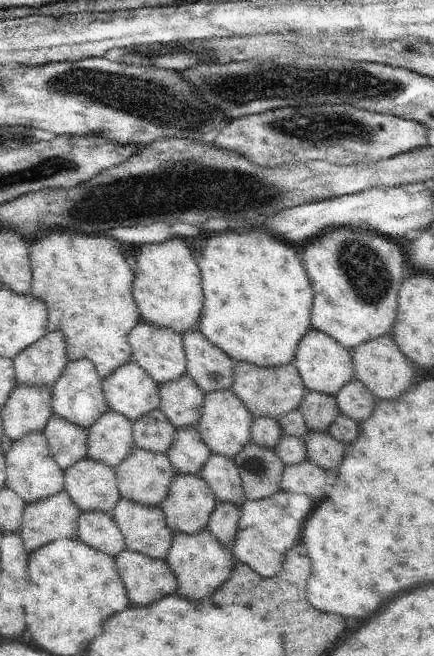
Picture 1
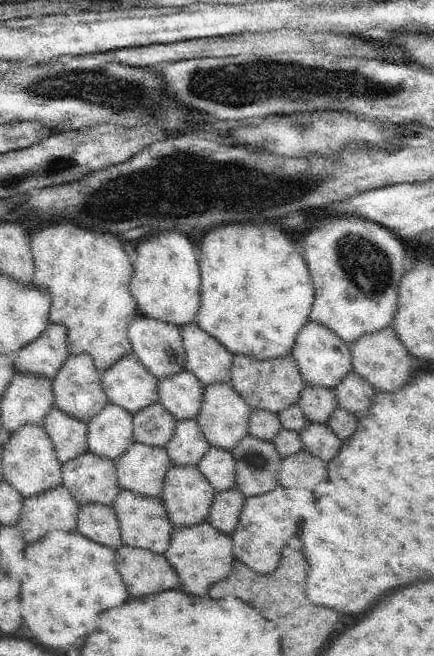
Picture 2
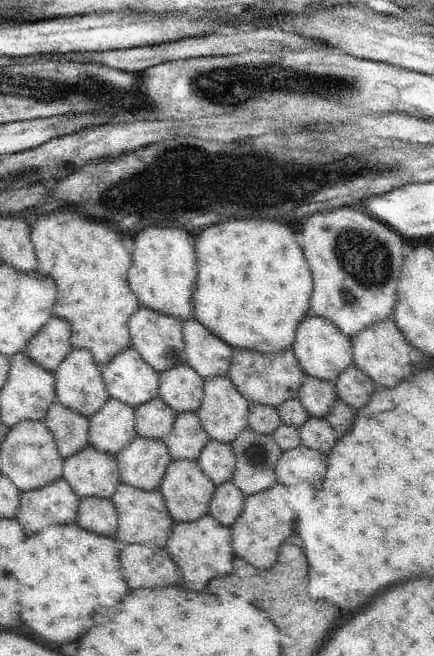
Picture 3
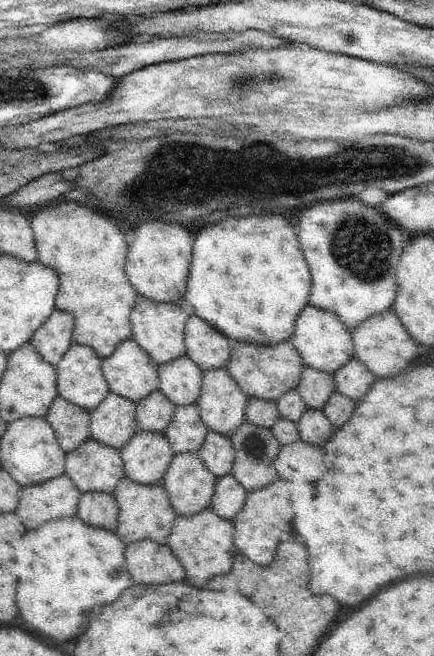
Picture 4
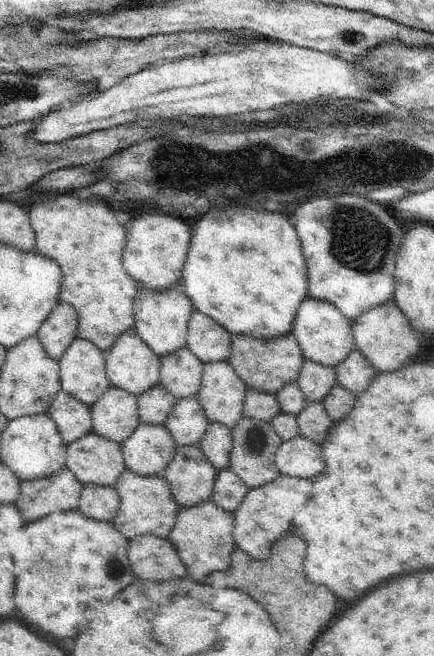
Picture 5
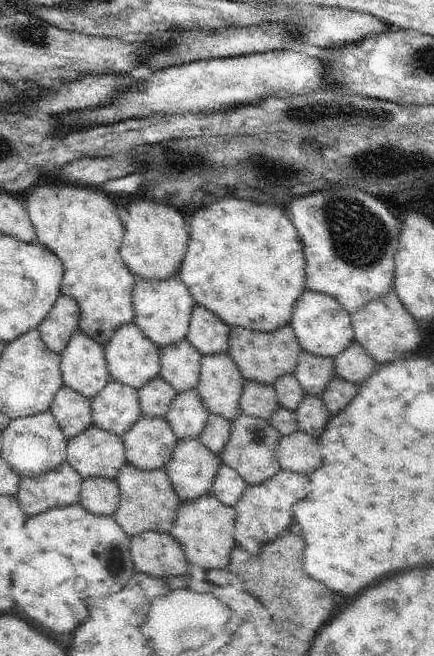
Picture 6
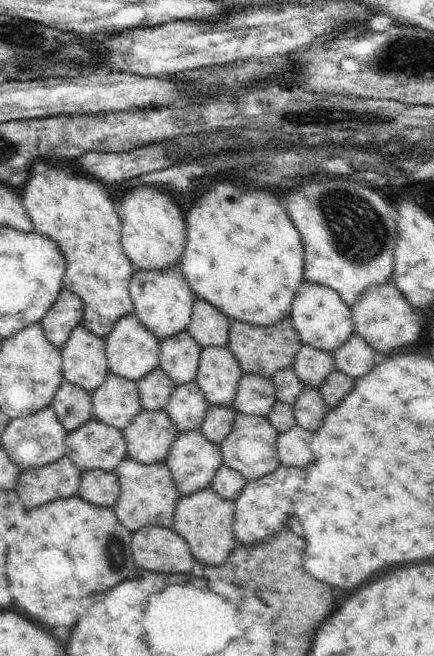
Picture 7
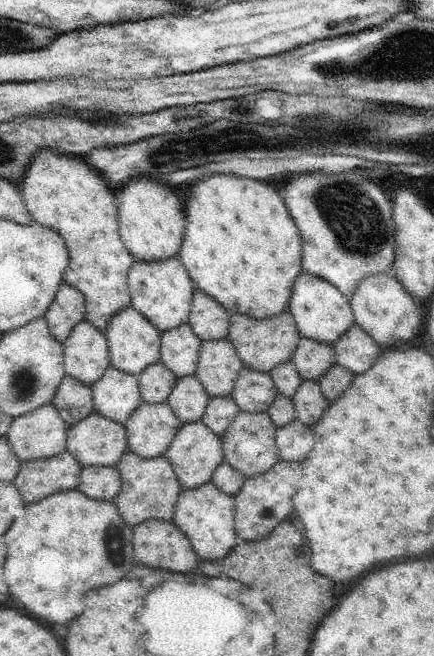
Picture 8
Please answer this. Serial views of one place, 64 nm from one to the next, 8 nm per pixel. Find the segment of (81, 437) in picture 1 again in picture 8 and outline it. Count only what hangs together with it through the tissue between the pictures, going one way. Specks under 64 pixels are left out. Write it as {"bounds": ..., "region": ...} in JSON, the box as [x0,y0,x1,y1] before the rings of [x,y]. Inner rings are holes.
{"bounds":[53,376,95,427],"region":[[[65,376],[56,392],[53,404],[58,408],[60,416],[68,427],[95,411],[91,386],[82,384],[72,376]]]}

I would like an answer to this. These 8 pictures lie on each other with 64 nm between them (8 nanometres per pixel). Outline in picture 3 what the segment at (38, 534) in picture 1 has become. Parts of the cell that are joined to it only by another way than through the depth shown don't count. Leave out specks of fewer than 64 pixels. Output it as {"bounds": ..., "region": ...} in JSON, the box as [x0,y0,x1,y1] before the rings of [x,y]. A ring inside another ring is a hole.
{"bounds":[16,478,81,535],"region":[[[60,478],[40,490],[23,492],[16,518],[27,535],[36,534],[52,524],[74,524],[81,500],[70,484]]]}

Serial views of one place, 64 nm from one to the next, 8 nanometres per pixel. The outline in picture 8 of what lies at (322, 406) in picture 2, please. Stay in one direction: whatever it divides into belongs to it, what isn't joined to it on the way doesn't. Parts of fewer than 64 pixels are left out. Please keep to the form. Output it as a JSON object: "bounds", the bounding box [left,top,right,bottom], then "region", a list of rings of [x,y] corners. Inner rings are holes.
{"bounds":[293,338,337,382],"region":[[[300,338],[294,352],[293,364],[303,382],[319,380],[326,371],[337,363],[335,347],[330,343],[316,342],[310,338]]]}

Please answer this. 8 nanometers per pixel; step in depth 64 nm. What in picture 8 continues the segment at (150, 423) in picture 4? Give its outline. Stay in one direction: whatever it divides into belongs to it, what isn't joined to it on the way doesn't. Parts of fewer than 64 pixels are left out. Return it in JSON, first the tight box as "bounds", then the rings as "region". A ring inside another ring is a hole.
{"bounds":[139,361,177,404],"region":[[[160,361],[148,366],[139,375],[139,390],[143,403],[162,404],[162,402],[167,402],[177,380],[176,376]]]}

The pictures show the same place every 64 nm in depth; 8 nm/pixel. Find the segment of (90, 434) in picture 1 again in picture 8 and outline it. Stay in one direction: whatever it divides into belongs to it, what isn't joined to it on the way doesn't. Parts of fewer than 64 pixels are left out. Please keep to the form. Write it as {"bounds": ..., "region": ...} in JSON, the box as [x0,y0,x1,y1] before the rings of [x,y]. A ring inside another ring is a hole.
{"bounds":[91,367,143,425],"region":[[[109,367],[91,390],[95,411],[118,424],[125,425],[143,403],[139,375],[126,374],[116,368]]]}

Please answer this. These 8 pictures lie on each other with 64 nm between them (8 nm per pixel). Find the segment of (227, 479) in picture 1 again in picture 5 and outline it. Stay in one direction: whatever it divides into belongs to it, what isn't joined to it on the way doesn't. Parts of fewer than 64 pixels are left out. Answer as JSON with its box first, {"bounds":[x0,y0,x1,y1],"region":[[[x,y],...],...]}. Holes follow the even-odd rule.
{"bounds":[198,421,233,470],"region":[[[210,421],[204,436],[198,443],[206,458],[209,458],[218,470],[229,467],[229,454],[233,445],[229,426]]]}

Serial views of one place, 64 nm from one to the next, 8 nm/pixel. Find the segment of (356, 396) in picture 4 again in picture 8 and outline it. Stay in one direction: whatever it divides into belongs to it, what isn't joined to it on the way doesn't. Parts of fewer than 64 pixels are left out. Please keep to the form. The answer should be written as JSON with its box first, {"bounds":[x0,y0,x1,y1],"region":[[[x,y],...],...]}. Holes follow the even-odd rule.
{"bounds":[335,323,382,376],"region":[[[354,323],[346,332],[335,342],[335,353],[337,363],[340,366],[351,370],[355,376],[366,372],[370,366],[374,366],[374,362],[378,360],[378,356],[382,353],[381,346],[359,325]]]}

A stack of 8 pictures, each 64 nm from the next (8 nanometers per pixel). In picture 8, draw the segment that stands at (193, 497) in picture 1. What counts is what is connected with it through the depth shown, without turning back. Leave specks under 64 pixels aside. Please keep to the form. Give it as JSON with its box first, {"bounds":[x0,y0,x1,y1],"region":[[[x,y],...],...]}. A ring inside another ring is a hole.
{"bounds":[164,420,224,491],"region":[[[201,420],[181,426],[164,456],[170,462],[182,491],[198,488],[211,481],[214,472],[224,463],[222,440]]]}

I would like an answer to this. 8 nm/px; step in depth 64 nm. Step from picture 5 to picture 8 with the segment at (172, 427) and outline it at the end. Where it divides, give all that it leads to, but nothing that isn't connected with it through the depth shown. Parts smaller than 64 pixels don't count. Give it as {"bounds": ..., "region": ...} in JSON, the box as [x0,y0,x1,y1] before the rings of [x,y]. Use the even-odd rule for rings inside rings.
{"bounds":[167,374,210,425],"region":[[[190,374],[190,376],[177,380],[167,403],[183,425],[201,420],[209,400],[210,396],[204,390],[204,386],[200,384],[200,380],[196,378],[195,374]]]}

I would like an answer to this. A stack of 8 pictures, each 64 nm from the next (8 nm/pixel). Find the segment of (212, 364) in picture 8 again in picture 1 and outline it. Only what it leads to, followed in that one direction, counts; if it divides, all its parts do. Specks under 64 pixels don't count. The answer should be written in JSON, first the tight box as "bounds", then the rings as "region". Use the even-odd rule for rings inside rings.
{"bounds":[196,390,254,460],"region":[[[230,390],[224,392],[210,392],[205,394],[204,408],[202,417],[196,427],[202,441],[212,454],[220,454],[226,456],[230,460],[234,460],[234,456],[252,441],[251,432],[254,418],[248,412],[246,406],[242,404],[240,398]]]}

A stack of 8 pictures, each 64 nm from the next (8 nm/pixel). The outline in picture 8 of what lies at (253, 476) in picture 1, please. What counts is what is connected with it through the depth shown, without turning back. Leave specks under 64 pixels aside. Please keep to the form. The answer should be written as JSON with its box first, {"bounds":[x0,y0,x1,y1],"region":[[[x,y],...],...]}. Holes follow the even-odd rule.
{"bounds":[222,411,281,479],"region":[[[240,411],[232,426],[226,430],[226,434],[222,437],[224,463],[242,472],[246,479],[266,474],[272,466],[276,466],[281,460],[275,442],[276,430],[277,427],[267,412],[248,413]]]}

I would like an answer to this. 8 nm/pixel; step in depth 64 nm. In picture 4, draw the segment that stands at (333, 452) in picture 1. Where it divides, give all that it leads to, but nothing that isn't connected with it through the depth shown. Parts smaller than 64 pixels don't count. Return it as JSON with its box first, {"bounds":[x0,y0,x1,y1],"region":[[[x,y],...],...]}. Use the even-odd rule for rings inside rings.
{"bounds":[297,409,333,448],"region":[[[307,409],[297,424],[300,439],[312,446],[324,448],[326,442],[333,435],[333,424],[326,418],[323,410]]]}

